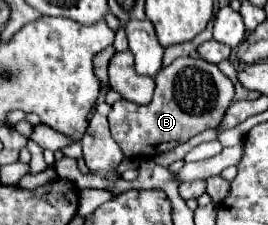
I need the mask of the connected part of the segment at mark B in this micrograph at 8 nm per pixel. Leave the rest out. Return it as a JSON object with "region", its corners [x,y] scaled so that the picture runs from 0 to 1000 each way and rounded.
{"region":[[[687,249],[590,320],[575,436],[552,471],[515,471],[478,444],[440,444],[418,471],[403,507],[410,596],[478,702],[560,702],[582,693],[597,658],[634,649],[642,667],[739,587],[813,560],[866,453],[866,427],[873,373],[813,311],[806,284]]]}

